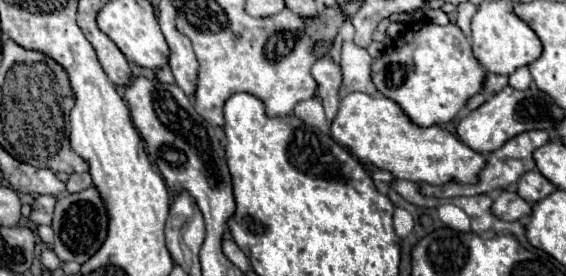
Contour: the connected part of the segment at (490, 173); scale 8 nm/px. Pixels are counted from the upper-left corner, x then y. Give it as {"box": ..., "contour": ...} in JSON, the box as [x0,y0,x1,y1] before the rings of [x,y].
{"box":[422,130,550,198],"contour":[[[544,130],[522,132],[522,134],[514,136],[512,140],[508,140],[500,150],[496,150],[496,152],[486,156],[486,166],[478,174],[478,182],[476,184],[456,184],[456,182],[448,182],[448,184],[442,184],[442,186],[422,184],[422,192],[426,196],[436,196],[436,198],[454,198],[454,196],[474,196],[474,194],[488,194],[488,192],[494,192],[494,190],[506,190],[508,186],[514,186],[524,172],[530,172],[530,170],[536,168],[532,152],[536,148],[544,146],[548,140],[550,138],[548,138],[548,134]]]}

